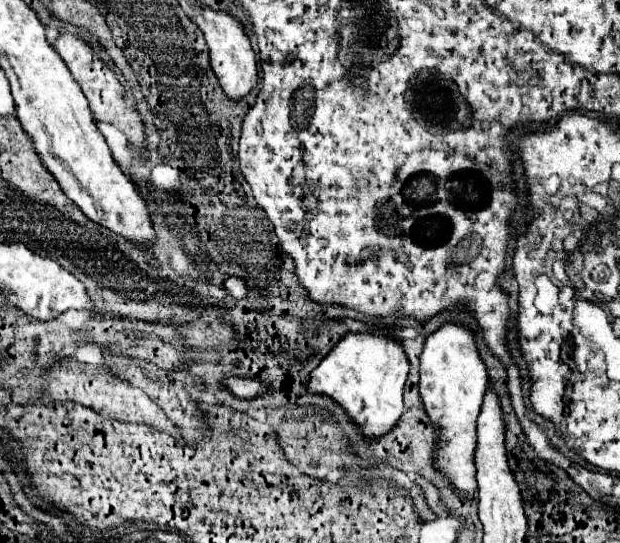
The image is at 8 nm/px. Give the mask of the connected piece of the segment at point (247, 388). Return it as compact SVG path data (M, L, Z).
M230 377L230 379L224 379L222 385L232 391L236 397L240 399L250 399L250 397L256 397L260 393L266 391L266 385L254 381L254 379L238 379L238 377Z

